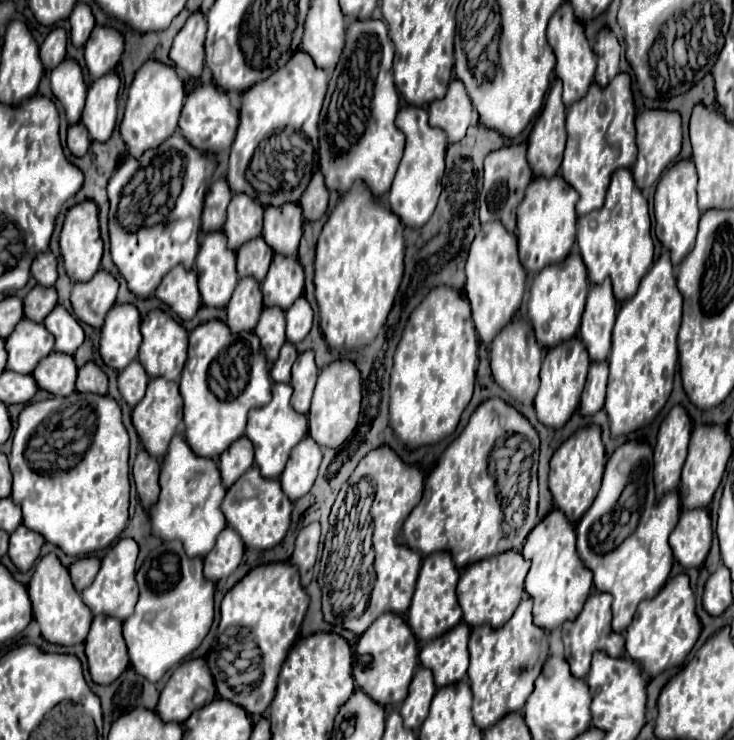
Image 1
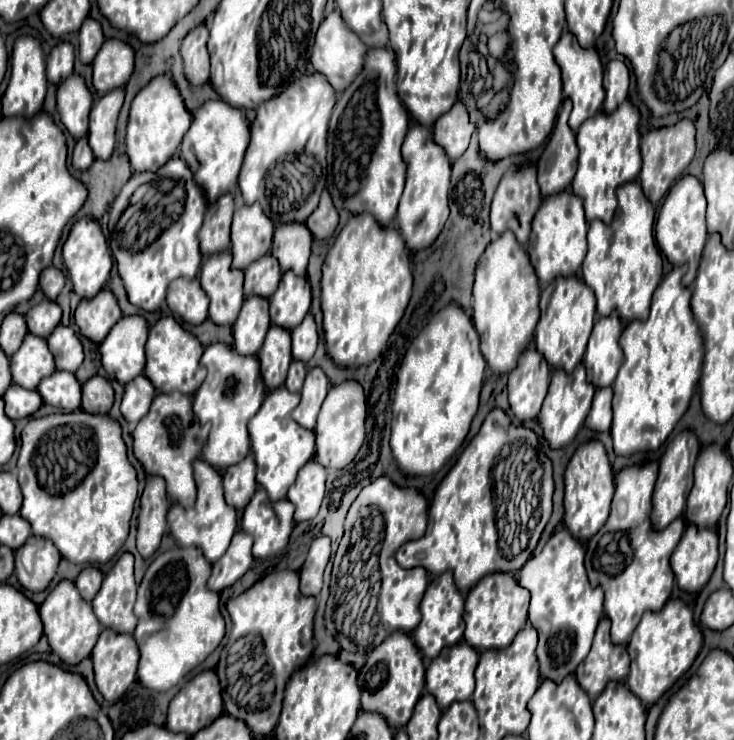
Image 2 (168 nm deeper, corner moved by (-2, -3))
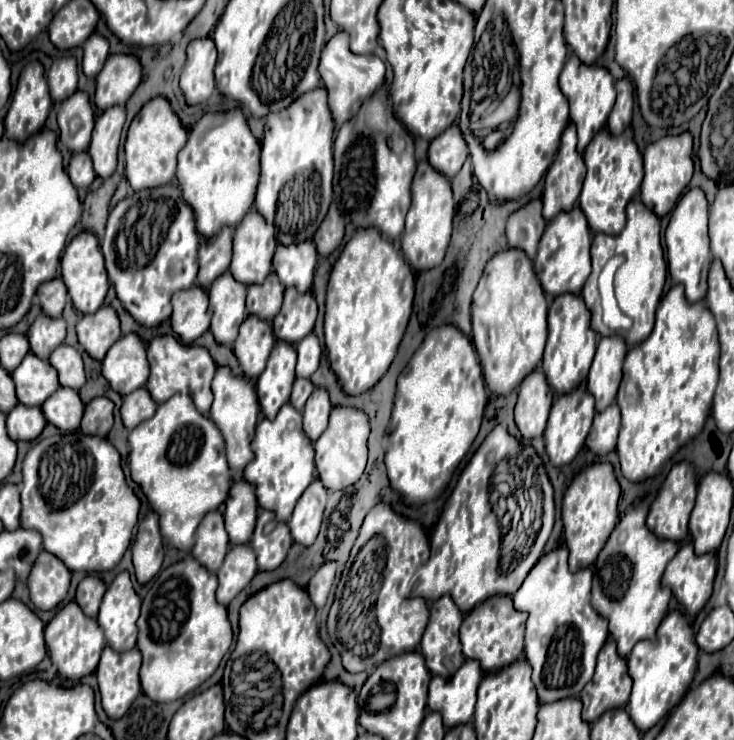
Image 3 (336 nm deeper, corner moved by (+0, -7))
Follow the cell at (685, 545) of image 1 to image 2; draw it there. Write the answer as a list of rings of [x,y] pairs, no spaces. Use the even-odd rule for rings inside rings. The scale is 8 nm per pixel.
[[[687,525],[671,555],[671,569],[679,589],[685,593],[699,593],[713,575],[717,557],[717,533],[713,529]]]

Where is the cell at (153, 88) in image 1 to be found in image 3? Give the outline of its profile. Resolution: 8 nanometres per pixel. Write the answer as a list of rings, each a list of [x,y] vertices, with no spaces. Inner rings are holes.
[[[153,97],[151,101],[147,101],[131,121],[125,139],[125,175],[133,191],[171,183],[175,179],[177,153],[185,145],[185,141],[187,129],[181,125],[169,101],[165,97]]]

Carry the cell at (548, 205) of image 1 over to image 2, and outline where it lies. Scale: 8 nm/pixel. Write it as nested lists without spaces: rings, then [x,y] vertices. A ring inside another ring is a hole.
[[[563,191],[547,197],[541,203],[533,219],[527,251],[541,285],[551,283],[555,277],[571,277],[579,271],[587,253],[587,221],[583,213],[583,201],[575,193]]]

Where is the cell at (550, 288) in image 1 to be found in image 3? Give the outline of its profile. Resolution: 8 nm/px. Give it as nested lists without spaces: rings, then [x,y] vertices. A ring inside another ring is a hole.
[[[557,295],[549,307],[547,329],[549,335],[541,367],[549,379],[549,385],[557,393],[569,393],[573,387],[577,387],[577,383],[587,379],[599,339],[599,335],[591,329],[591,311],[583,303],[581,295]]]

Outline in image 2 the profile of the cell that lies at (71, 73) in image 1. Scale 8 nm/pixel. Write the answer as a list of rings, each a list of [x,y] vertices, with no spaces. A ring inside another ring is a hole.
[[[71,75],[57,87],[57,111],[65,129],[81,139],[89,129],[89,111],[93,105],[93,97],[81,75]]]

